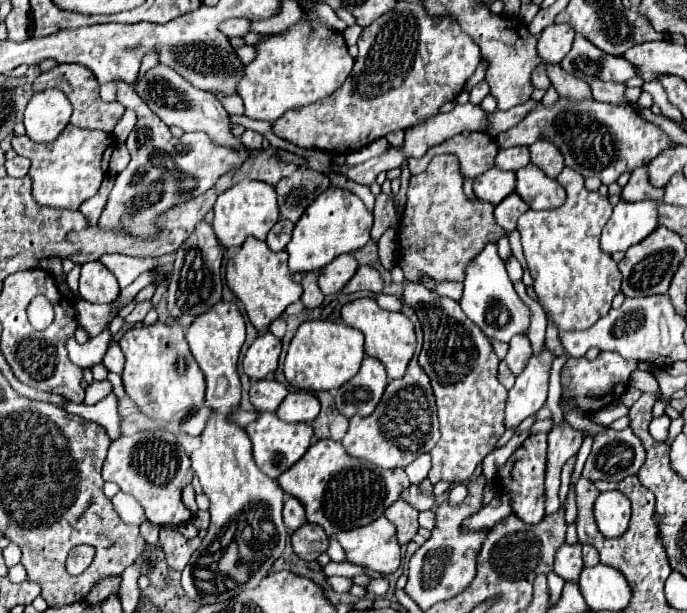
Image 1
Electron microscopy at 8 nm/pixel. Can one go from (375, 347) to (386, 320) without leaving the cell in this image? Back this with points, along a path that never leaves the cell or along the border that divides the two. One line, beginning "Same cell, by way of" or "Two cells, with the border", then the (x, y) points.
Same cell, by way of (378, 333)

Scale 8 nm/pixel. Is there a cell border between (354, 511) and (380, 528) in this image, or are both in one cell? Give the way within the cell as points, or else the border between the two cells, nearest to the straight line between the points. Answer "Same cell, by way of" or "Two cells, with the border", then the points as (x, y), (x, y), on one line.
Two cells, with the border (335, 537), (339, 532), (363, 527), (374, 521), (374, 519), (379, 519), (384, 514)

